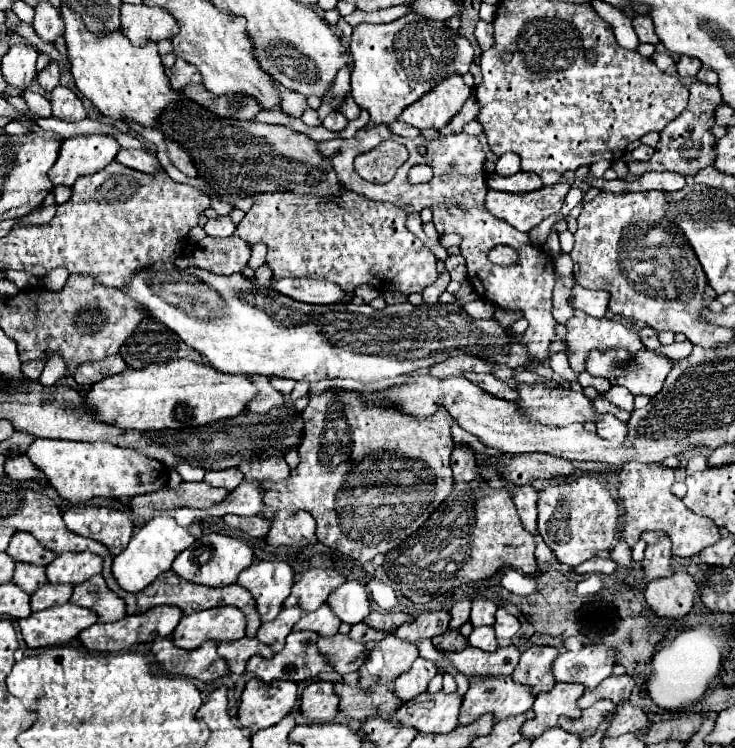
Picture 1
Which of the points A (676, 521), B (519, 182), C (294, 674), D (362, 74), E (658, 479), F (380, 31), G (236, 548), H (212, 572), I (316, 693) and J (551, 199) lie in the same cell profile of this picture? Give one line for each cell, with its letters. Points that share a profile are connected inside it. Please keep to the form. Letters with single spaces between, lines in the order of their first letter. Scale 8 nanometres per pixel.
A E
B
C
D F
G H
I
J

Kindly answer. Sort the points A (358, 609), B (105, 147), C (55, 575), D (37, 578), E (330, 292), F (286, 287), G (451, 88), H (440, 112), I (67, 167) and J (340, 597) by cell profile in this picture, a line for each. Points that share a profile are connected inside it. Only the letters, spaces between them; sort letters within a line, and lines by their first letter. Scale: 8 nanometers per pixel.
A J
B I
C
D
E F
G H

